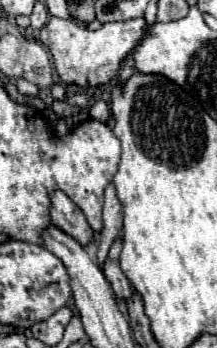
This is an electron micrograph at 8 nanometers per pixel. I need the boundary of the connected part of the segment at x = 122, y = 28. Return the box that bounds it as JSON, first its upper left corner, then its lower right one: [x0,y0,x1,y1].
[41,16,147,88]

